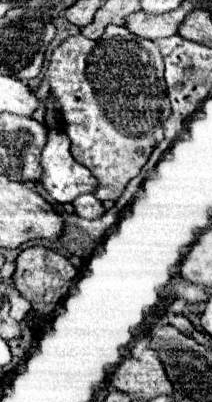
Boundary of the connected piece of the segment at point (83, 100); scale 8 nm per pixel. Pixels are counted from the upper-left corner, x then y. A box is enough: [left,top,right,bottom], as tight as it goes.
[46,26,172,202]

